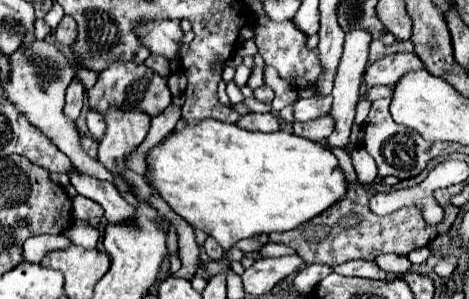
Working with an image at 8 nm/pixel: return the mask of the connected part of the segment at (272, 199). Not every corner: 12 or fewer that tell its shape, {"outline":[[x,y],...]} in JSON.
{"outline":[[216,119],[146,153],[222,249],[346,195],[322,143]]}

